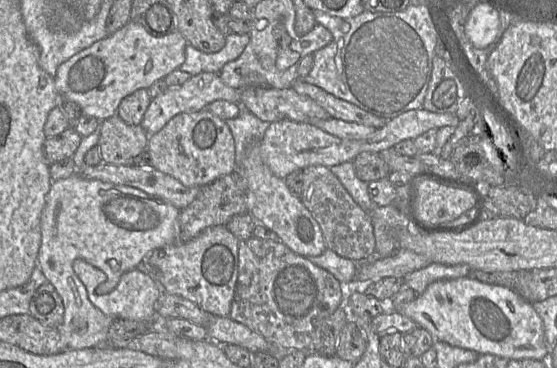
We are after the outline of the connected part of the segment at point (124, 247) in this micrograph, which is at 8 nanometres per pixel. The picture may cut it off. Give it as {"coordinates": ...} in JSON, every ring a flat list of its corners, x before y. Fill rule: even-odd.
{"coordinates":[[78,172,65,179,52,182,41,215,42,241,37,263,63,302,64,320,58,330,65,348,82,350,106,346,112,320,91,303,85,285,73,270,73,262,76,259,83,259,103,271,107,276,107,281,98,285,96,293,98,295,107,294,116,287,124,273,137,267,143,267,146,258,153,250,176,243,179,212,180,209,168,201,147,194,138,188,88,179]]}

